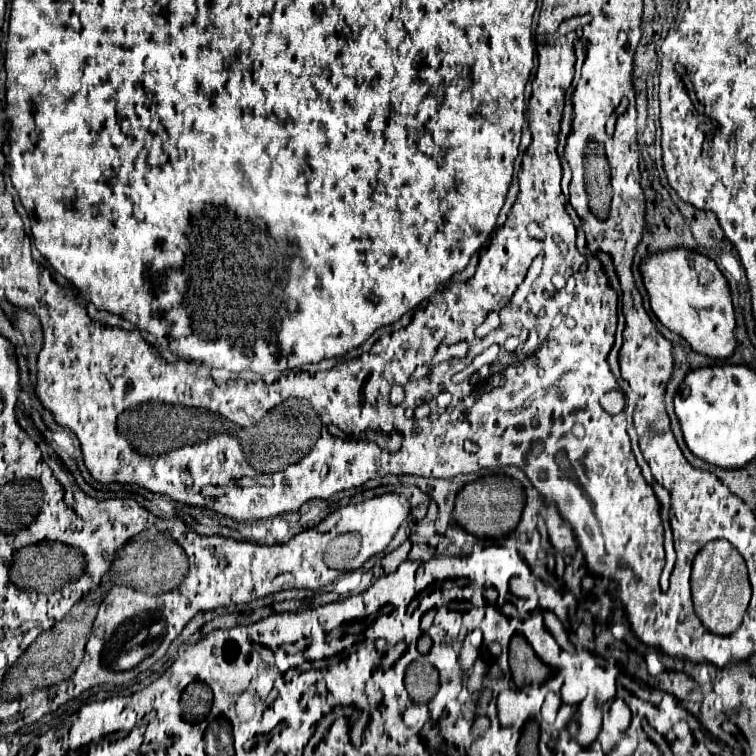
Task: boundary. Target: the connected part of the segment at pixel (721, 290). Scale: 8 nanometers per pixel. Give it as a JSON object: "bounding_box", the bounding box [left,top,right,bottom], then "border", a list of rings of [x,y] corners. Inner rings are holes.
{"bounding_box":[640,247,736,359],"border":[[[686,247],[658,251],[640,261],[640,273],[654,315],[674,333],[682,335],[696,353],[712,359],[728,359],[736,349],[736,317],[732,297],[722,271],[710,257]]]}

